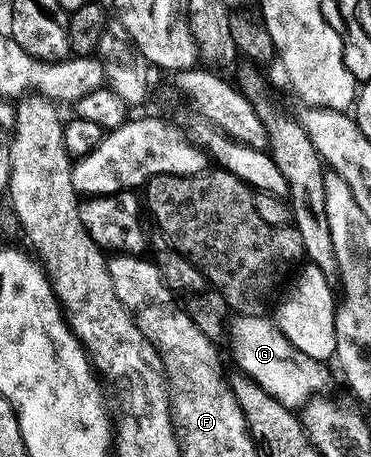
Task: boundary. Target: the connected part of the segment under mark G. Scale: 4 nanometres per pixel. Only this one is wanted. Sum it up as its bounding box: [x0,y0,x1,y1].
[228,316,330,412]

